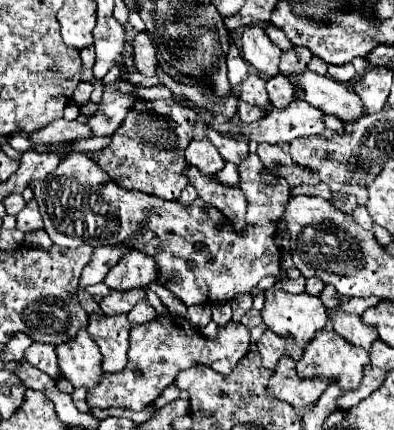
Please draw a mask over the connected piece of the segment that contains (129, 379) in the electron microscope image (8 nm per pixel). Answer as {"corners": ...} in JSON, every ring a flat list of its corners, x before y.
{"corners":[[175,315,155,317,147,325,131,327,131,347,129,347,129,363,123,371,115,375,103,375,99,387,87,391,89,409,109,409,109,407,125,407,133,411,143,411,153,405,153,401,161,395,161,391,175,381,179,369,187,369,191,365,203,363,213,367,215,371,229,375,239,359,249,351,249,329,245,325,227,323,219,329,217,337,207,339,199,329,195,329,187,319]]}

